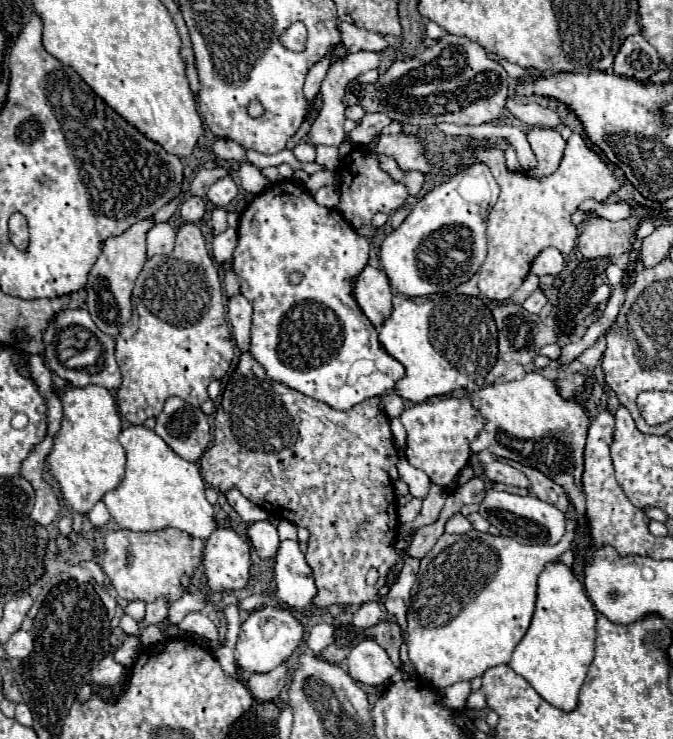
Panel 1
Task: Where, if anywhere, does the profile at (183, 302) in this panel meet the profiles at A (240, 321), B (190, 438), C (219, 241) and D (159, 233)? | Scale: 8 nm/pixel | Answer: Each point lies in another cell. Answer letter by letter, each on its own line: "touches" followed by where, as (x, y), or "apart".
A: touches (230, 327)
B: touches (180, 399)
C: touches (213, 259)
D: touches (171, 251)

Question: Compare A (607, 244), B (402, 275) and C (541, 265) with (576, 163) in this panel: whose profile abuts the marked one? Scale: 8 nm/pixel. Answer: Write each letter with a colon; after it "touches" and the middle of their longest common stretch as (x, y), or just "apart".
A: touches (576, 238)
B: touches (489, 210)
C: touches (543, 249)

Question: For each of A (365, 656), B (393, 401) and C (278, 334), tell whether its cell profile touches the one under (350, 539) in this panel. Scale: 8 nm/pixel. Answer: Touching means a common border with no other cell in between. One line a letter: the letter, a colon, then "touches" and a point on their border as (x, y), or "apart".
A: apart
B: touches (381, 409)
C: touches (304, 393)

